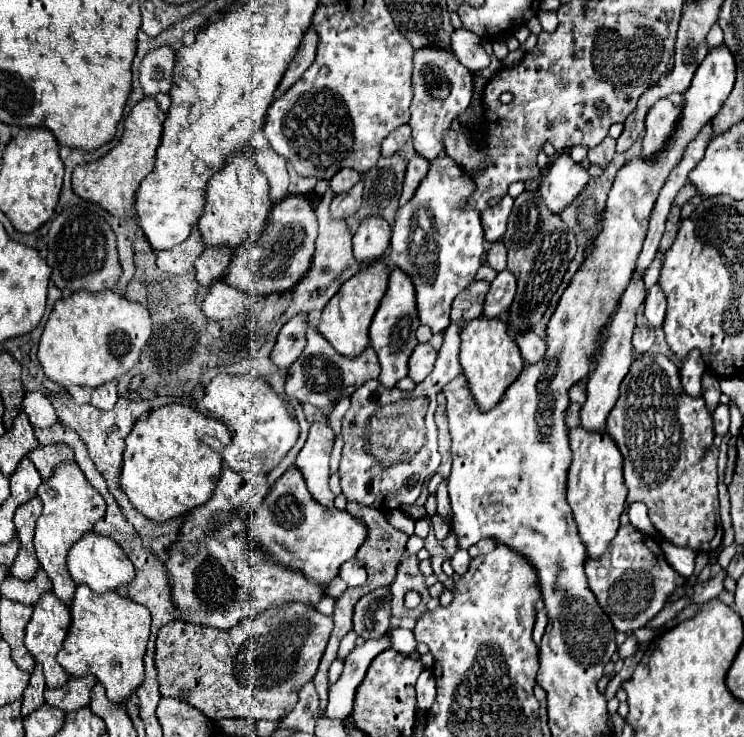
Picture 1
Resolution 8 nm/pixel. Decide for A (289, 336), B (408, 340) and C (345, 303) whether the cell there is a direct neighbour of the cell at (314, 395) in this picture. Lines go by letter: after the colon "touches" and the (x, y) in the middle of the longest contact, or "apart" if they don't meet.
A: touches (303, 349)
B: touches (378, 359)
C: touches (335, 348)

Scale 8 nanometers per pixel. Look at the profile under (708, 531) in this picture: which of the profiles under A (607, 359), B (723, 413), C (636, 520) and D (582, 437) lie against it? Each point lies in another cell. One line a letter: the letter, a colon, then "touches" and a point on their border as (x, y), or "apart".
A: touches (618, 394)
B: touches (712, 423)
C: touches (648, 514)
D: touches (622, 463)

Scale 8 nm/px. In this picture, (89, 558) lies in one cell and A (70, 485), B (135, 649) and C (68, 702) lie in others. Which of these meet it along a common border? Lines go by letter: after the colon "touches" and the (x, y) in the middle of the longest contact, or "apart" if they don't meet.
A: touches (67, 556)
B: touches (95, 591)
C: apart

